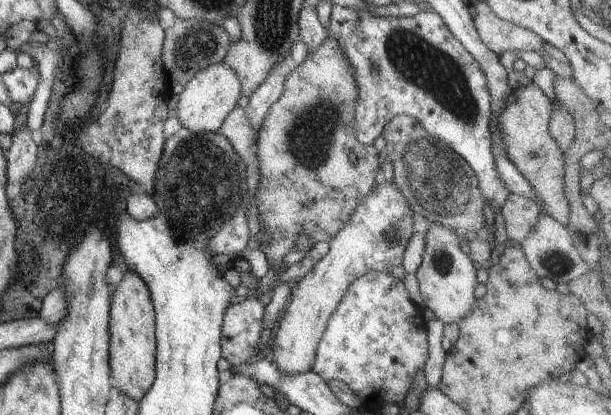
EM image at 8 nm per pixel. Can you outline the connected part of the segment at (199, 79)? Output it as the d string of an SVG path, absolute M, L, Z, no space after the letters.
M212 64L199 72L196 72L180 90L180 94L174 102L176 118L182 128L186 128L192 134L200 134L200 132L216 132L222 126L224 118L228 112L237 106L238 96L240 96L241 88L236 74L224 64Z

